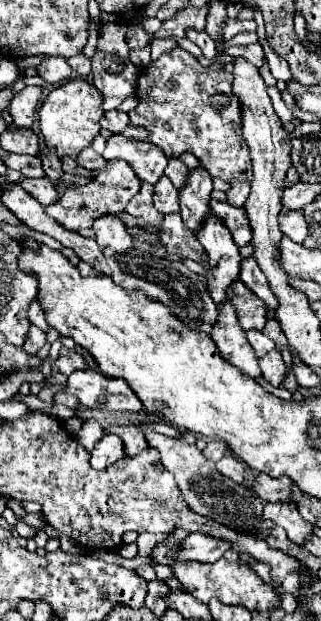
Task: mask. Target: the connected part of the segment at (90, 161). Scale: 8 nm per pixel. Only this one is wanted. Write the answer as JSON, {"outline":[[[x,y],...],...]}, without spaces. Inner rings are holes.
{"outline":[[[91,147],[83,149],[79,153],[79,159],[75,159],[75,161],[77,161],[77,165],[81,165],[85,169],[103,169],[107,165],[107,161],[101,155],[97,155]]]}

